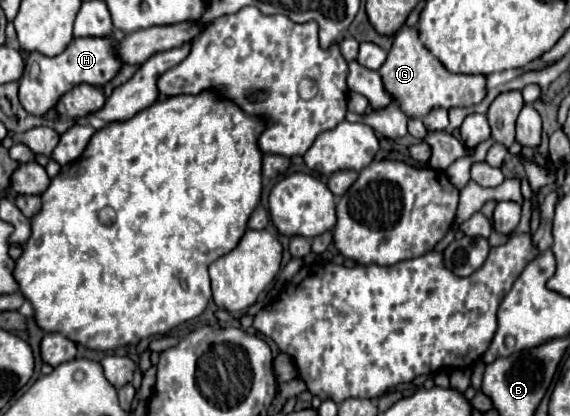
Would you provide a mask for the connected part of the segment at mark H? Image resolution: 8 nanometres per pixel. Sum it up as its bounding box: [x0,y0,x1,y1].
[20,36,124,116]

